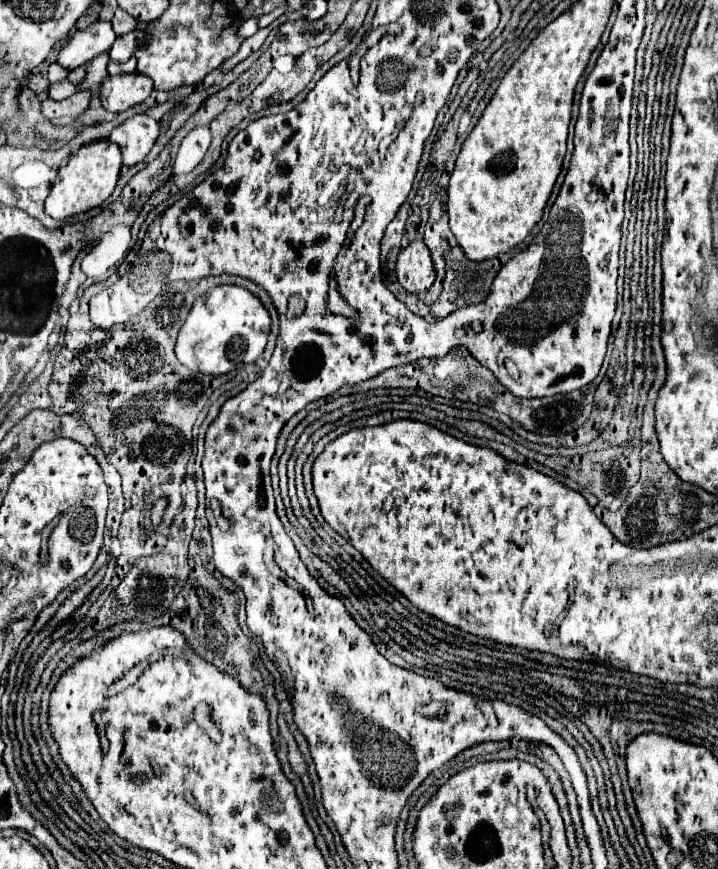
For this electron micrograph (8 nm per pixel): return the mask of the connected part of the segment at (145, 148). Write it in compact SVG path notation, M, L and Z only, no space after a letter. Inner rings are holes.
M136 114L116 126L110 134L110 142L122 148L122 164L134 166L146 158L160 132L160 124L148 114Z

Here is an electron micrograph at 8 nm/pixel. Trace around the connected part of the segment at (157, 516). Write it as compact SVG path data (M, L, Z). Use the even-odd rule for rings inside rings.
M160 496L160 498L154 502L154 506L152 506L150 518L152 518L152 530L154 530L154 532L158 530L160 522L162 522L162 516L164 516L166 506L168 506L168 498L166 498L166 496Z

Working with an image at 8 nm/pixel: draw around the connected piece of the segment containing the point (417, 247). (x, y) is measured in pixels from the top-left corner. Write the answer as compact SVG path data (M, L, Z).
M414 240L400 250L396 260L396 278L410 294L422 294L434 284L436 270L422 240Z

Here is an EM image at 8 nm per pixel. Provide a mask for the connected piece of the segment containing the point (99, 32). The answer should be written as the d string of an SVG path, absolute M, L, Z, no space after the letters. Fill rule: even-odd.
M96 20L94 24L90 24L84 30L76 28L62 42L56 62L68 70L82 66L82 64L90 62L96 54L108 52L114 38L116 38L116 34L112 30L112 24L104 22L104 20Z

